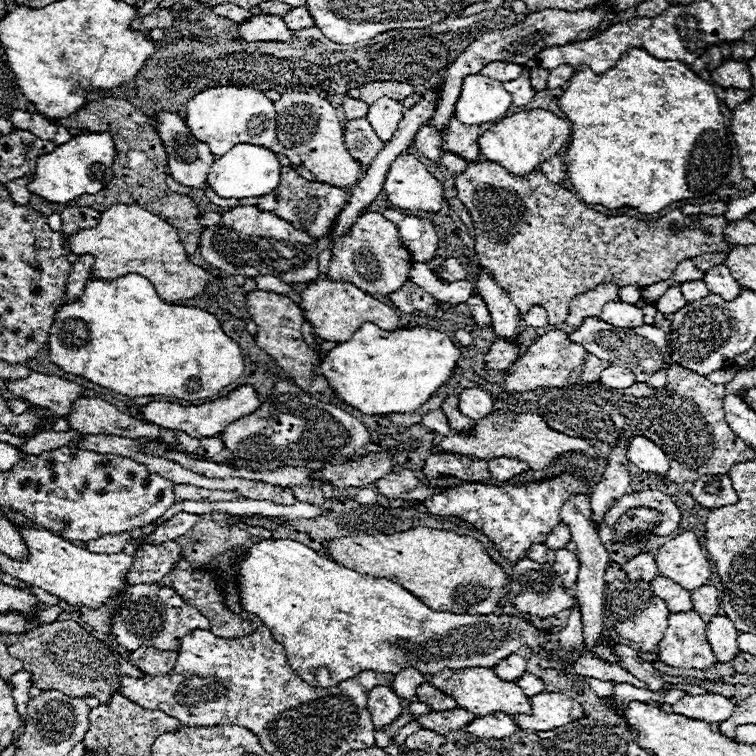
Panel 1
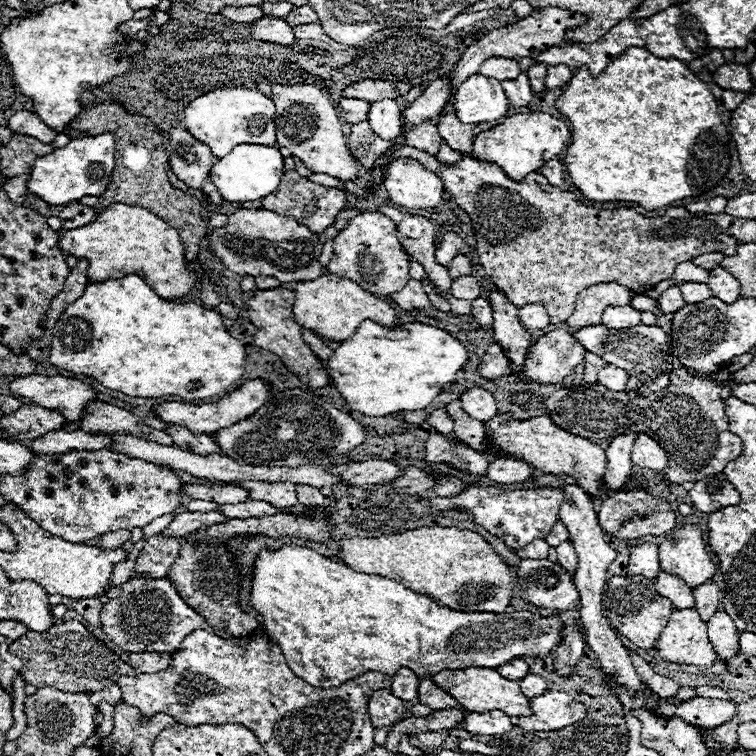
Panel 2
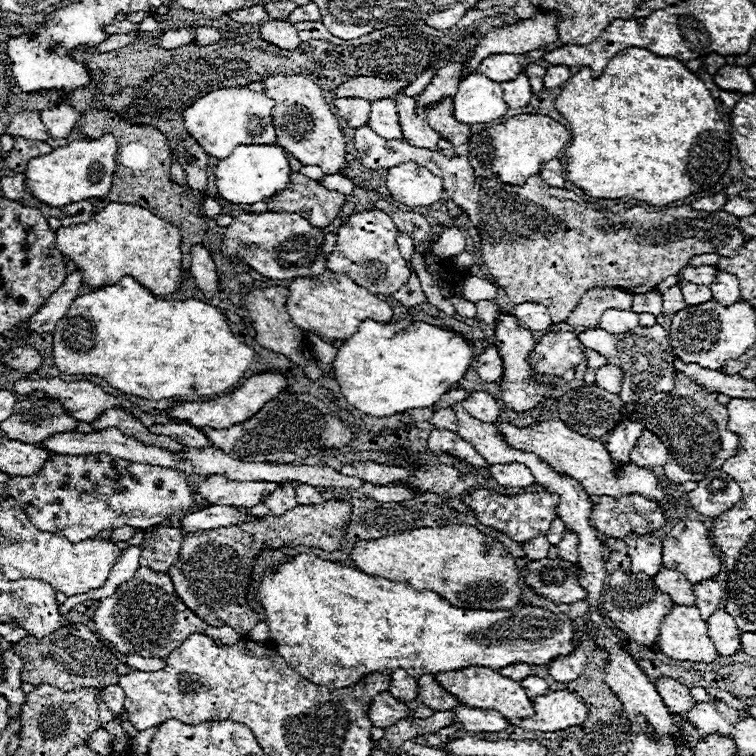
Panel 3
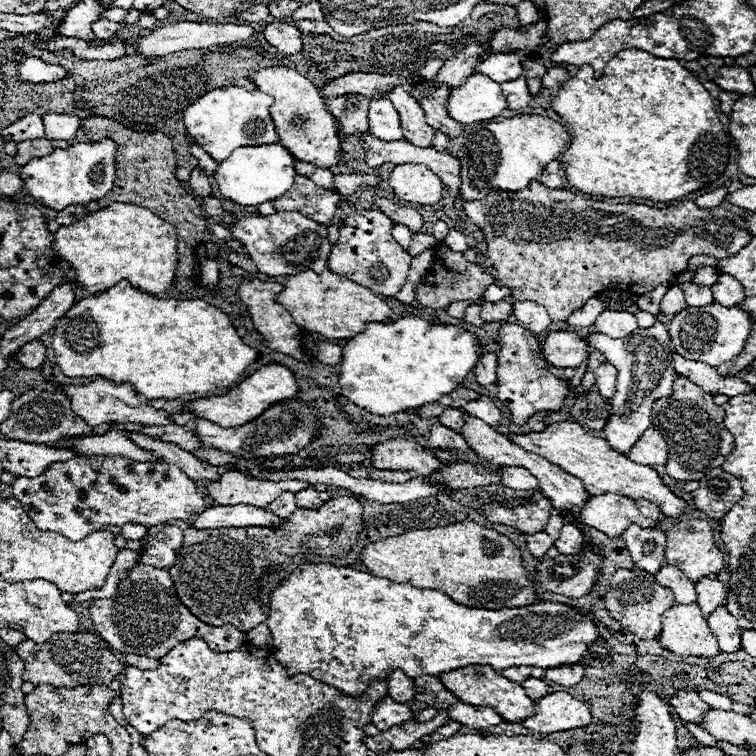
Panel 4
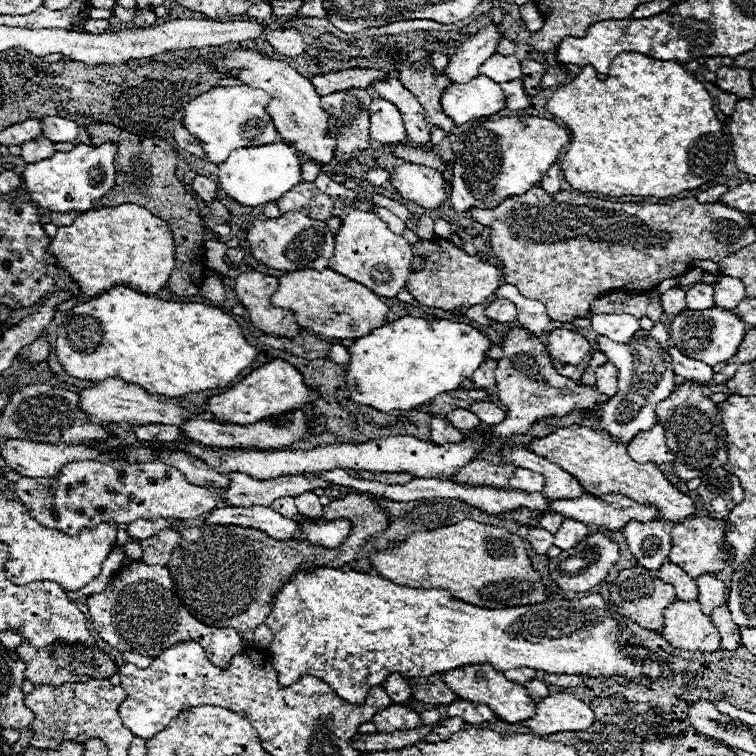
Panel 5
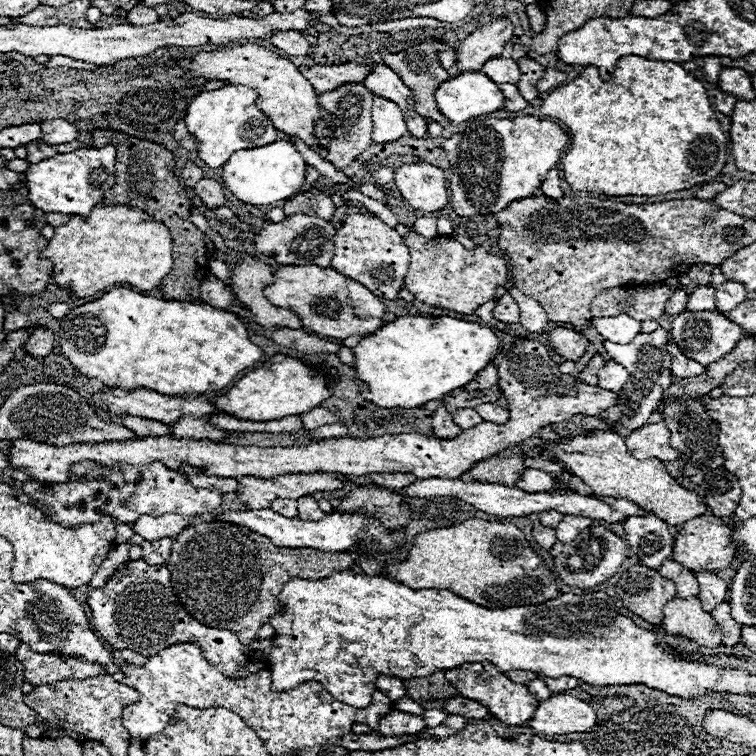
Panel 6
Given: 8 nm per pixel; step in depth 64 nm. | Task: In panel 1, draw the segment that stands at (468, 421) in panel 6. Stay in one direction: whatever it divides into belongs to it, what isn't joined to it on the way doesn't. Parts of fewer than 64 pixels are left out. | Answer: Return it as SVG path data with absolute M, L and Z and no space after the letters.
M440 408L428 412L428 414L422 418L422 426L430 428L432 432L436 432L436 434L440 434L440 436L448 436L448 434L450 434L450 422L446 420L446 414L444 414Z

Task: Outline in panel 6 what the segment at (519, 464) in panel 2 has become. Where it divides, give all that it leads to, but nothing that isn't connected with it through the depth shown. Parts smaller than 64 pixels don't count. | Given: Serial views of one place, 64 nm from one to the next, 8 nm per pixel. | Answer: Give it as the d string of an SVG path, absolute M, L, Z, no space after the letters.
M526 470L520 480L516 480L516 486L524 492L552 492L554 490L554 478L544 470Z

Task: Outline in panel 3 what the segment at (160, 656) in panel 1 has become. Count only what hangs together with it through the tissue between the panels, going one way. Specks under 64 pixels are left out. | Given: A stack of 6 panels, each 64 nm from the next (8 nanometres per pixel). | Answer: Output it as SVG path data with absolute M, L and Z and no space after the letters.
M128 654L124 662L130 668L142 670L142 672L156 672L164 666L164 658L144 658L144 656L138 656L138 654Z

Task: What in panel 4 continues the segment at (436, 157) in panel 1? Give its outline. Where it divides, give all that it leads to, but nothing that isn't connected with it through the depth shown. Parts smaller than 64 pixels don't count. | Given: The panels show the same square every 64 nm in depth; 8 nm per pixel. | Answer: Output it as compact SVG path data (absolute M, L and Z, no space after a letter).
M394 86L386 98L398 108L398 114L402 116L402 130L408 142L420 148L430 148L434 138L434 128L430 128L424 120L424 112L420 104L414 100L412 94L408 94L402 86Z

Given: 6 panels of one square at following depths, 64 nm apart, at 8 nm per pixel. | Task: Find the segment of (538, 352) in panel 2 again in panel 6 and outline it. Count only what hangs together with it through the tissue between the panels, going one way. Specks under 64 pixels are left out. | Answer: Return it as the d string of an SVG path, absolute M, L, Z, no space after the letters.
M556 328L550 332L550 346L554 348L556 354L564 356L564 360L580 360L582 354L586 352L586 346L588 346L588 340L574 332L574 330L568 330L568 328Z

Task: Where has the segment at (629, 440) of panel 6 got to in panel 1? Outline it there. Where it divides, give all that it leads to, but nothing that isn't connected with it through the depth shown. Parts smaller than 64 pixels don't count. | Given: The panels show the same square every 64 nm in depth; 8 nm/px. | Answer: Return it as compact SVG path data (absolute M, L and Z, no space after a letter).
M636 436L630 440L628 460L644 472L660 472L662 474L670 468L668 456L662 452L662 448L644 436Z

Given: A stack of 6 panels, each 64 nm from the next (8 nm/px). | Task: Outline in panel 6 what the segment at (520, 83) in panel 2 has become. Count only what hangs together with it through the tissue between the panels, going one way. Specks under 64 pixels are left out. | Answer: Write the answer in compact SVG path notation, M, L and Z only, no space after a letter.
M500 84L502 94L504 94L504 110L508 112L518 112L528 106L528 102L520 96L516 84Z

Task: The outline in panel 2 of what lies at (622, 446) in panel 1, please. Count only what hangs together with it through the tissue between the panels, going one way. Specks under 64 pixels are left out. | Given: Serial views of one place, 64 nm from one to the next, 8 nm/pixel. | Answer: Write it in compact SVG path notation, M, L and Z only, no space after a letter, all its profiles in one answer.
M630 432L630 434L618 434L610 440L610 446L606 448L606 456L608 456L606 472L608 474L604 478L604 488L608 492L624 488L624 484L630 476L630 468L632 468L630 450L632 450L636 438L638 438L638 432Z

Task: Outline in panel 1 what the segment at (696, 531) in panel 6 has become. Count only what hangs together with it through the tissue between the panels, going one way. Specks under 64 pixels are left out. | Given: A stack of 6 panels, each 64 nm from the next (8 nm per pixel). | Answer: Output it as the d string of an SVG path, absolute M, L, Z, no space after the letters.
M684 530L676 538L666 540L656 550L656 564L662 576L682 584L686 590L704 586L712 576L706 550L698 544L698 536L692 530Z

